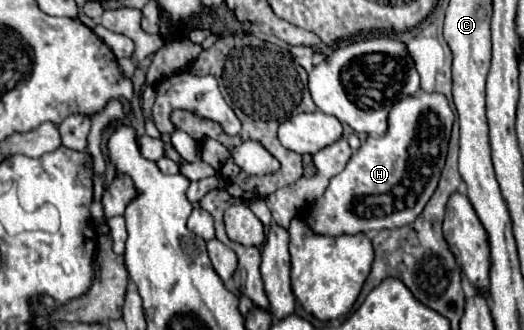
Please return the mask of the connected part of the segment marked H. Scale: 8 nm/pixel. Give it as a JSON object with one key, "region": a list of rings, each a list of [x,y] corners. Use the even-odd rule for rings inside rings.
{"region":[[[421,90],[415,96],[405,96],[403,100],[399,100],[389,112],[389,128],[385,136],[365,140],[365,144],[351,156],[345,170],[331,178],[323,196],[309,206],[307,218],[303,220],[311,228],[311,232],[319,236],[341,236],[383,228],[401,228],[411,224],[423,212],[425,204],[437,188],[441,168],[445,166],[453,118],[455,114],[447,98],[439,92],[429,94]]]}

